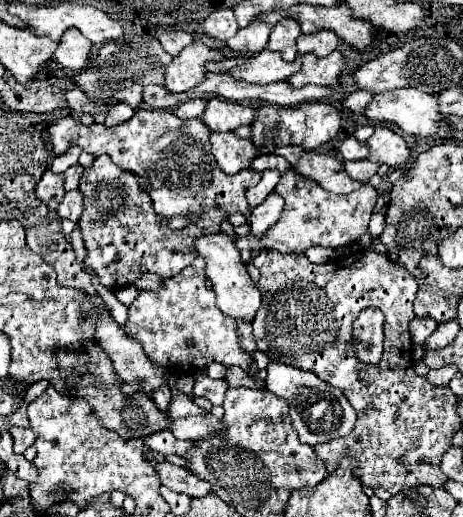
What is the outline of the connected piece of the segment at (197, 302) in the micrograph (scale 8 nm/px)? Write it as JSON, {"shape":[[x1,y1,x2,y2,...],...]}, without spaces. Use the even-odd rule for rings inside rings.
{"shape":[[192,261,178,277,164,279,158,291,140,291,128,307,124,331,140,341,148,359,160,367,194,373,216,361,226,367,238,365,258,375,254,359,238,345,236,321,224,315,216,305,216,293,208,287,204,261]]}

